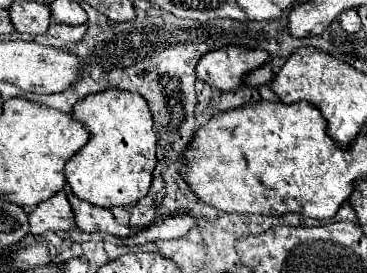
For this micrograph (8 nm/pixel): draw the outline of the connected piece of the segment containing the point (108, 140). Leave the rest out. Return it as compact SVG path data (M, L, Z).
M108 89L100 93L92 93L86 99L74 105L74 117L86 125L92 133L90 141L66 163L64 173L70 189L76 197L98 205L98 207L116 207L116 205L134 205L140 201L152 183L152 171L156 167L156 133L152 131L152 113L138 93Z

